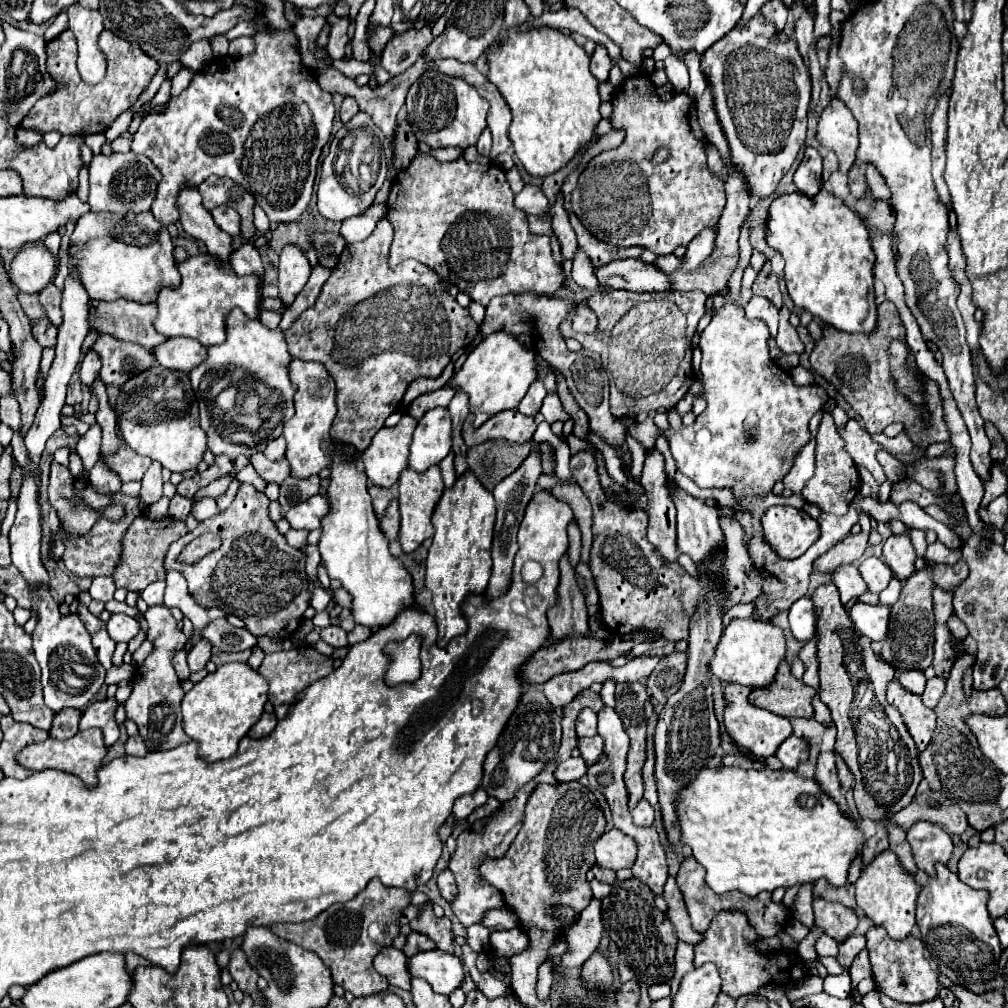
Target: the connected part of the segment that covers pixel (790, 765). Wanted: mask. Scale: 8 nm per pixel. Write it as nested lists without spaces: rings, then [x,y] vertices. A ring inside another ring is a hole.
[[[790,736],[778,746],[776,758],[782,762],[786,770],[794,770],[798,764],[808,760],[808,742],[804,738]]]

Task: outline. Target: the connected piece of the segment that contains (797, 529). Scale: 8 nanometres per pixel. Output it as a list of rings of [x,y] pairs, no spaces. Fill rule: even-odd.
[[[792,506],[768,508],[762,526],[772,550],[786,560],[802,556],[820,538],[818,520]]]

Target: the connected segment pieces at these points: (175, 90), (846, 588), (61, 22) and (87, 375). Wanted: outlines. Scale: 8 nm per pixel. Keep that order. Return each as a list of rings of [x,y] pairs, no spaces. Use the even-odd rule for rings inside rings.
[[[183,69],[178,72],[172,79],[172,88],[171,88],[171,95],[172,96],[178,96],[180,93],[182,93],[190,84],[193,78],[183,78],[185,76],[189,76],[191,71],[186,70],[185,72]]]
[[[842,564],[840,568],[836,568],[836,572],[832,574],[832,580],[840,592],[842,604],[848,604],[850,600],[862,596],[868,590],[858,568],[854,568],[850,564]]]
[[[64,11],[53,19],[53,22],[49,25],[44,34],[44,39],[48,42],[60,35],[66,29],[68,29],[68,16],[66,11]]]
[[[94,350],[86,352],[84,358],[82,358],[82,362],[80,362],[80,372],[78,372],[82,384],[84,384],[84,386],[90,386],[92,380],[96,378],[98,370],[100,370],[100,356],[96,356]]]

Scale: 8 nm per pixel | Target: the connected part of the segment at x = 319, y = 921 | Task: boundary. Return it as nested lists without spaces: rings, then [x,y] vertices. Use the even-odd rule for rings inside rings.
[[[370,880],[368,886],[350,902],[336,904],[314,920],[296,924],[272,924],[270,930],[284,940],[316,952],[320,960],[332,970],[334,982],[354,996],[380,994],[388,990],[388,982],[372,968],[372,960],[382,948],[392,946],[392,940],[400,934],[400,916],[406,906],[410,906],[410,892],[406,888],[388,888],[382,886],[380,880]],[[372,924],[376,928],[374,938],[368,932]]]

